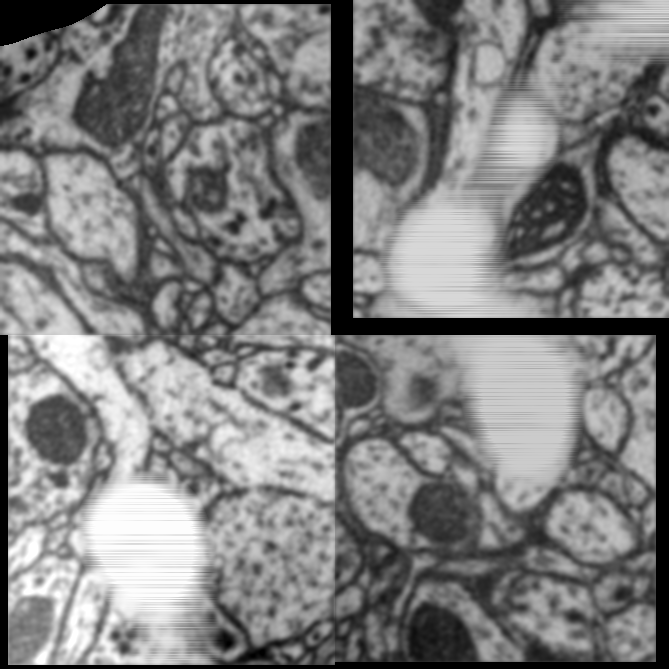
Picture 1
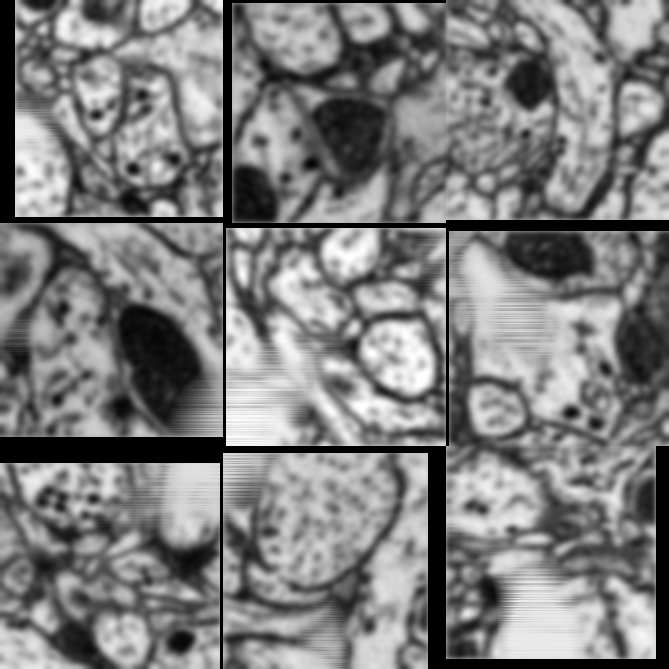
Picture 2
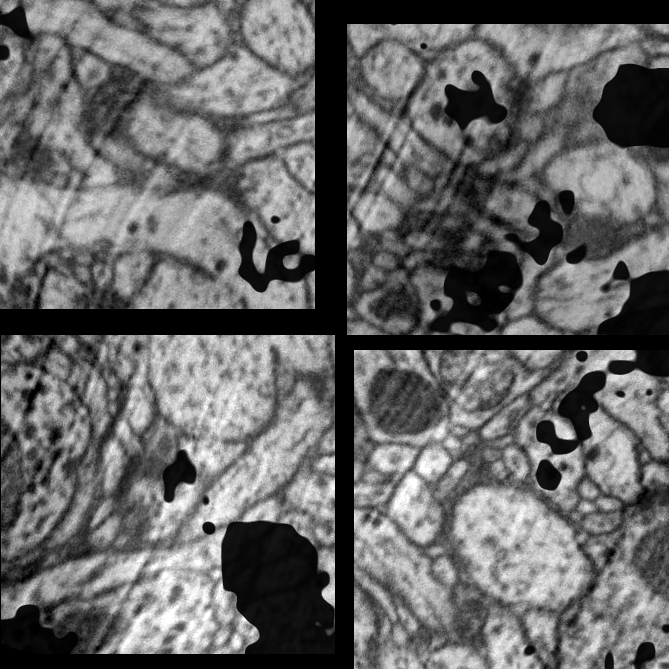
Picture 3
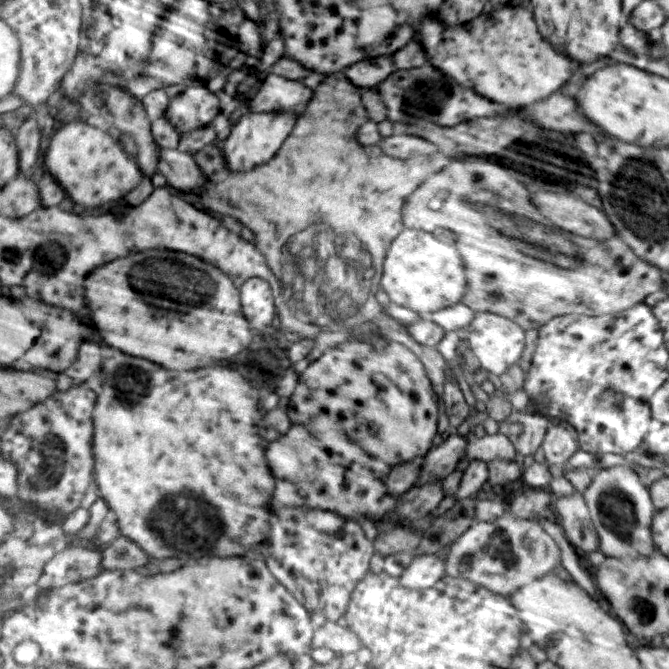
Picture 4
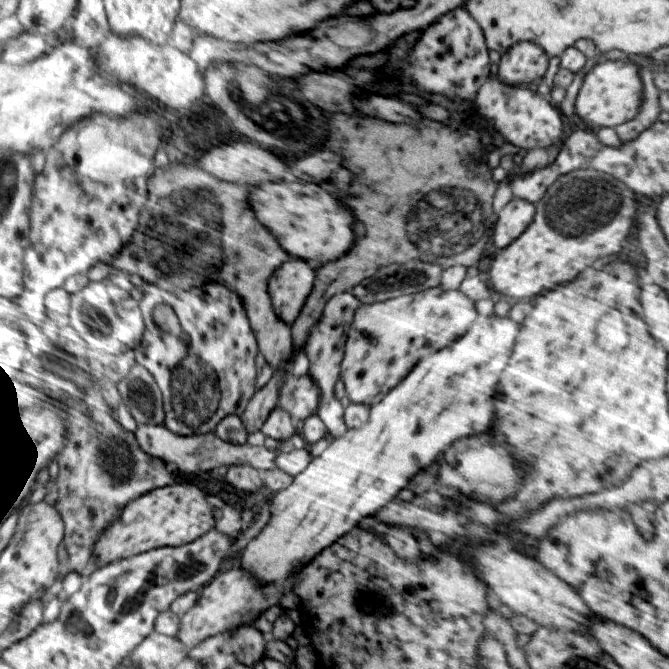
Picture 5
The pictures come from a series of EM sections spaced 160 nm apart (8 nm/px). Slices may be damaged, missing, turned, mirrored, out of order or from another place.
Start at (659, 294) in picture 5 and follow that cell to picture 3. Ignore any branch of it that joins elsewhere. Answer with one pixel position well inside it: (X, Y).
(133, 271)

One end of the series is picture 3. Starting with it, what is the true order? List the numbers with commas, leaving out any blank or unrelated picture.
3, 2, 1, 5, 4

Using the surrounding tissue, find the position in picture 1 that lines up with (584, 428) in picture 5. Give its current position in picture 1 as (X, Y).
(256, 577)

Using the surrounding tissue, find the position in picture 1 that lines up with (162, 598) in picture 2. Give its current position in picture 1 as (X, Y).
(590, 161)

